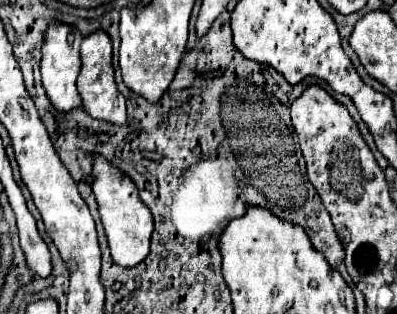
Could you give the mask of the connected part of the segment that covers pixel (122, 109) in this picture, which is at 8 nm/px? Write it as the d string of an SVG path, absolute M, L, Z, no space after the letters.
M96 31L82 41L82 71L78 77L78 93L84 101L84 109L90 117L108 121L114 125L122 125L126 121L126 101L118 93L114 83L114 69L112 69L112 43L104 31Z

